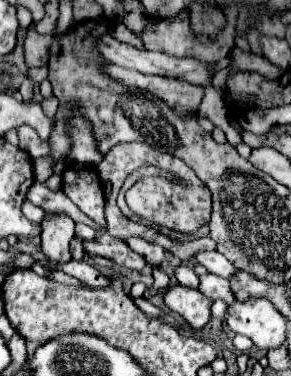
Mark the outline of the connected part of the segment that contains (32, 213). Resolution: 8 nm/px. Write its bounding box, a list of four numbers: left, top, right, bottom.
[22,200,46,222]

